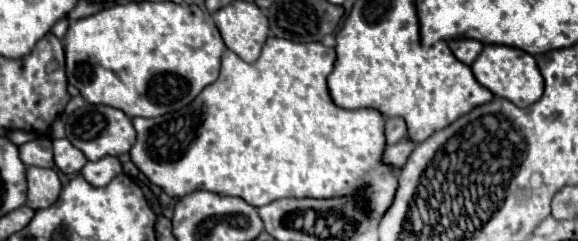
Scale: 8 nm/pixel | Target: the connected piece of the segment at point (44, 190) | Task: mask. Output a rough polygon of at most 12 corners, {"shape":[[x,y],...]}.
{"shape":[[27,168],[27,204],[49,208],[61,194],[53,168]]}

